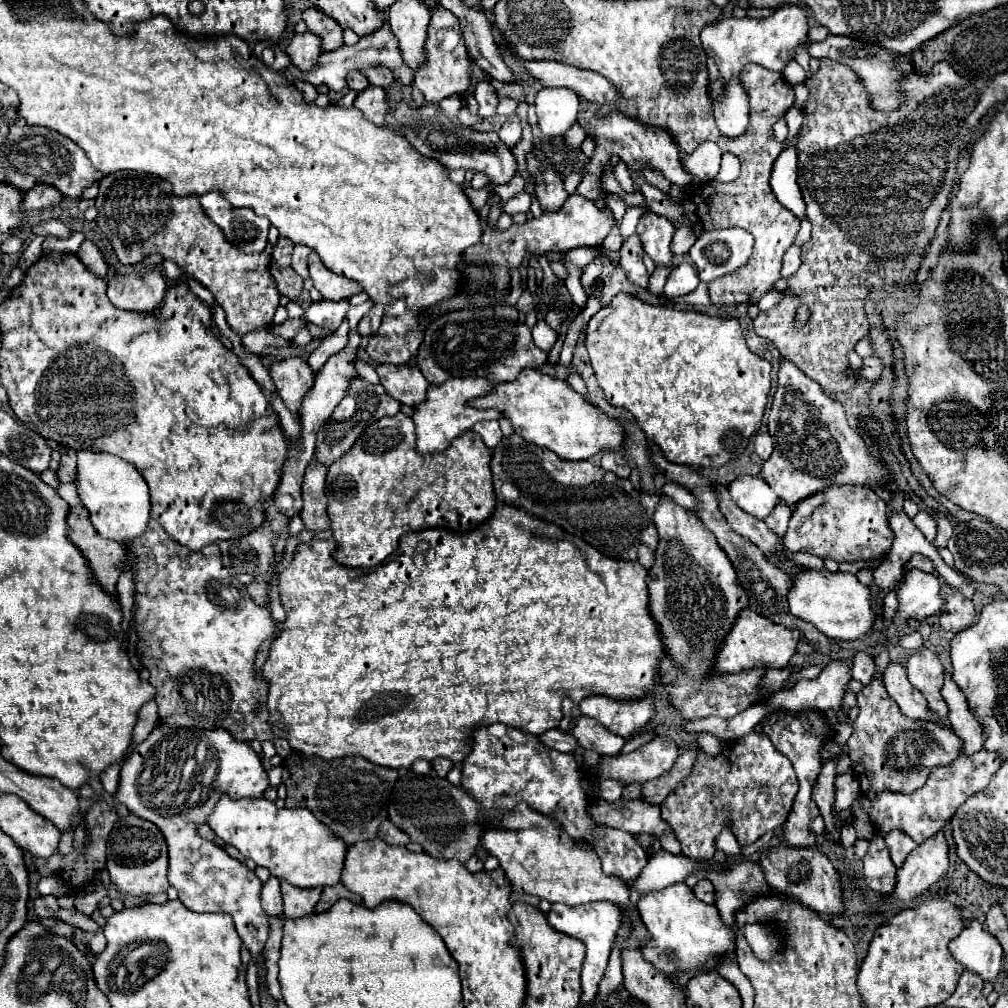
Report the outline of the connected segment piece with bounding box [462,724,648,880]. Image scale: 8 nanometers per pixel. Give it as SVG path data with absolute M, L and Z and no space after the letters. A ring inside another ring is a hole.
M492 724L474 732L474 748L462 762L462 786L480 800L490 814L508 812L516 802L526 802L540 814L546 814L562 824L562 828L580 842L586 842L600 858L602 872L608 876L620 876L622 880L634 880L640 868L648 862L648 854L640 846L636 834L610 828L594 822L588 814L588 796L582 782L588 776L578 770L572 754L546 748L538 736L528 736L520 728L508 728L506 724Z

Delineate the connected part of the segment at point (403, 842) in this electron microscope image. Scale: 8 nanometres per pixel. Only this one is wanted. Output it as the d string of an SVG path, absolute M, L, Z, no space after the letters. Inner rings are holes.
M386 820L386 822L380 826L378 838L384 840L386 844L392 844L392 846L408 846L408 844L410 844L410 838L408 838L404 832L400 832L400 828L396 828L390 820Z

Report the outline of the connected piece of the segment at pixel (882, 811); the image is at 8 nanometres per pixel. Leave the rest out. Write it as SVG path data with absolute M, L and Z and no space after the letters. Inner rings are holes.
M980 750L974 756L958 756L952 764L942 766L932 770L928 782L912 792L912 794L894 794L894 792L884 792L880 796L876 796L876 800L872 802L872 810L870 810L870 818L872 824L878 824L878 830L882 830L880 834L886 834L894 828L902 828L914 842L922 844L924 840L932 838L934 834L938 834L944 824L954 816L956 808L970 796L978 794L980 790L984 790L988 786L988 782L992 780L992 776L998 772L998 768L1004 764L1004 756L998 752L988 752L988 750Z

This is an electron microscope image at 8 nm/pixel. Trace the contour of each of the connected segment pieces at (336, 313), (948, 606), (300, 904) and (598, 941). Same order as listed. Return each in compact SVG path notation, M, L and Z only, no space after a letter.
M318 300L318 302L312 302L312 304L308 306L306 318L308 318L312 324L316 324L316 326L334 332L334 330L342 324L342 320L346 318L348 308L350 308L350 306L348 306L346 300L336 302L336 304L330 302L330 300Z
M948 588L944 596L946 596L944 598L946 602L944 602L944 608L938 616L940 626L950 632L960 632L960 630L972 626L976 620L976 610L974 610L972 600L968 600L956 588Z
M282 880L282 898L284 898L284 916L302 918L314 912L316 902L320 900L322 888L296 888Z
M596 900L596 902L588 902L588 904L580 904L580 906L566 906L566 904L552 904L550 912L548 912L548 922L568 934L574 936L578 940L582 940L586 944L586 962L582 968L582 1004L586 1006L598 992L598 984L606 972L608 966L608 958L610 958L610 950L614 946L616 940L616 932L622 924L622 908L616 902L610 900Z

